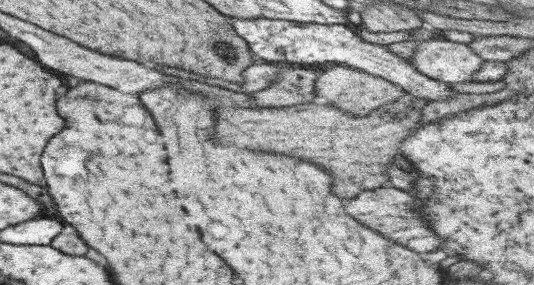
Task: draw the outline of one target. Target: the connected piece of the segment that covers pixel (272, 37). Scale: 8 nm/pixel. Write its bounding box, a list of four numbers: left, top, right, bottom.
[229,16,457,102]

